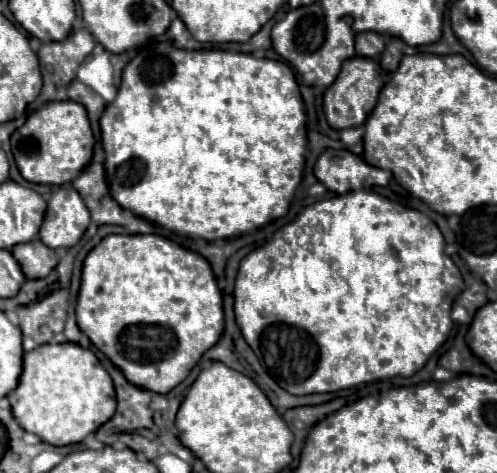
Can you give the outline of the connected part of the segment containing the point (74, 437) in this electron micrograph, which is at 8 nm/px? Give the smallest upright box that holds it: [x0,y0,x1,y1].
[8,343,116,445]

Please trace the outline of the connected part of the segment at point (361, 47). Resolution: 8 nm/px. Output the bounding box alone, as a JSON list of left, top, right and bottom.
[356,31,384,59]

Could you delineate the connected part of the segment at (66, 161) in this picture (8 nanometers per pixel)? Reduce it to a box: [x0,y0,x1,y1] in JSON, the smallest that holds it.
[12,101,94,185]

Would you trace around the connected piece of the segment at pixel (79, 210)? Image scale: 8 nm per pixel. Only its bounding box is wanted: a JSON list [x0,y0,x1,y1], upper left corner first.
[40,187,90,249]

